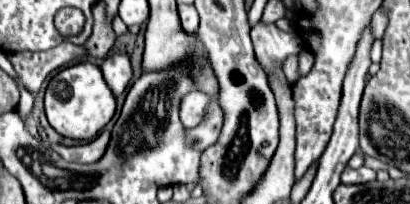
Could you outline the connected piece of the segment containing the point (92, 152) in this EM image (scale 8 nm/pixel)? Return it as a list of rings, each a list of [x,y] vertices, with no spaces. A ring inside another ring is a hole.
[[[107,126],[95,140],[87,142],[87,144],[77,144],[77,146],[53,146],[55,152],[61,154],[63,160],[67,162],[79,162],[79,164],[91,164],[91,162],[97,162],[107,146],[109,146],[109,140],[111,140],[111,128]]]

